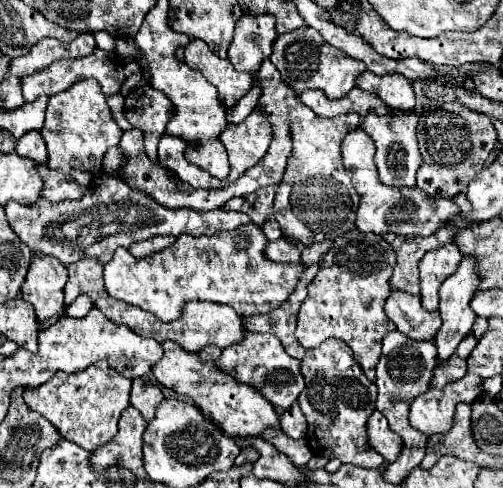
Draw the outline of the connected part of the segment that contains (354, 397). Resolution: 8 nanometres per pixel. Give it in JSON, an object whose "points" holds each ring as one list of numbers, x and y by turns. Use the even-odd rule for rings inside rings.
{"points":[[325,340,317,348,309,348,301,360,301,374,305,378,305,390,299,396,301,412,307,418,307,442,319,456,339,458,343,464,359,468,379,468,385,460,367,446,365,424,375,410,377,388,353,358,351,348,341,340]]}

